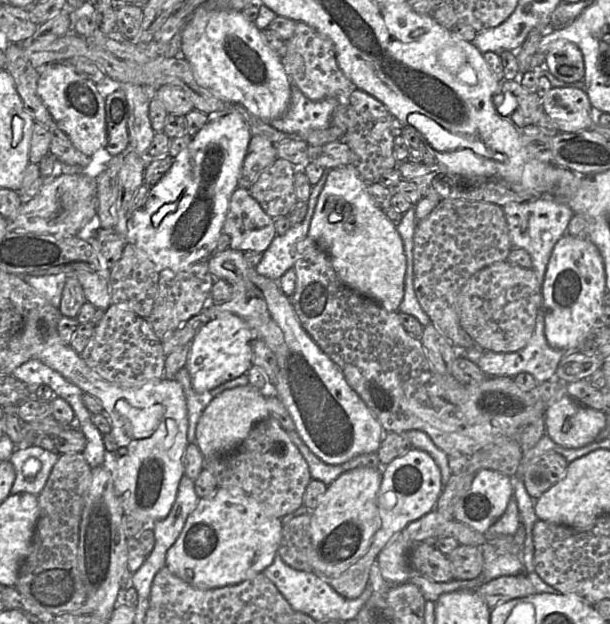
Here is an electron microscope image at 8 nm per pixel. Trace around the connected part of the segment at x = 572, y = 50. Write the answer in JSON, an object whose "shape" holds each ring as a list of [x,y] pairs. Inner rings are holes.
{"shape":[[[564,39],[552,43],[552,48],[546,53],[545,67],[560,81],[575,82],[585,76],[582,52],[576,44]]]}

